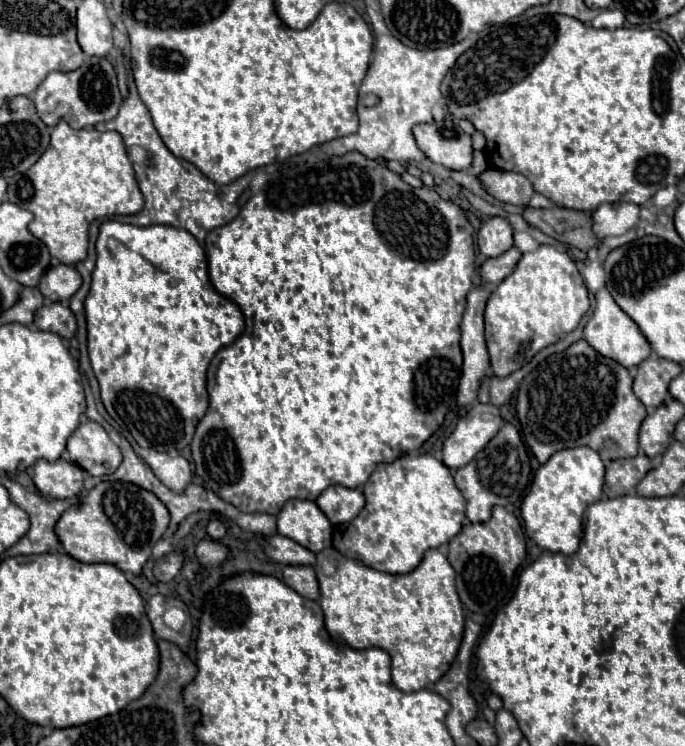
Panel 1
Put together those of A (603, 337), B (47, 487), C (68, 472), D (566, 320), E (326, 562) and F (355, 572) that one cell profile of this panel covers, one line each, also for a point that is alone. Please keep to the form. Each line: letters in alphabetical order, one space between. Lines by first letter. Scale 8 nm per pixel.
A
B C
D
E F

